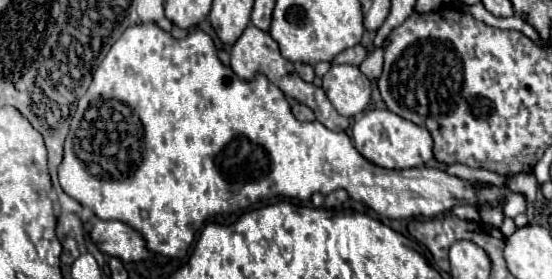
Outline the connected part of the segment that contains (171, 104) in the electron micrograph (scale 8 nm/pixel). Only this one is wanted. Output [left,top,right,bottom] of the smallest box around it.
[59,24,525,258]

